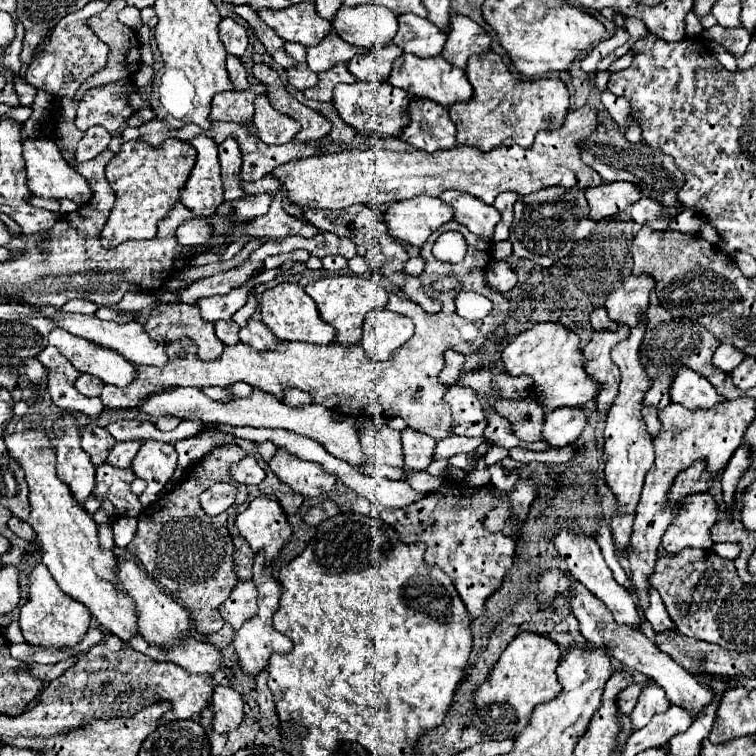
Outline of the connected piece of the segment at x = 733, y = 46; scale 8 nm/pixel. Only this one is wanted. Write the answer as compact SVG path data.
M713 26L709 30L701 32L701 38L705 40L713 40L717 44L723 44L729 52L733 52L735 56L743 54L747 44L749 44L749 32L745 32L745 28L735 28L735 30L725 30L721 26Z

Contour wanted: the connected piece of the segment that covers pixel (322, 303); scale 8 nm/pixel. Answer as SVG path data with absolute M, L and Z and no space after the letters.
M378 273L367 276L335 274L335 276L319 278L317 282L309 282L305 286L305 292L315 300L317 310L323 316L323 320L327 320L337 330L335 342L341 342L341 344L347 344L347 346L357 344L363 336L365 316L373 310L387 308L387 292L381 285L381 280L384 280L384 278Z

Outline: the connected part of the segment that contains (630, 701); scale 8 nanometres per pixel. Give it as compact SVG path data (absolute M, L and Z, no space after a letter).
M645 680L641 684L631 684L629 688L625 688L625 692L621 692L619 702L617 702L617 704L621 704L621 714L631 714L631 710L637 704L637 698L639 698L641 690L647 688L647 686L651 686L651 684L653 684L653 680Z

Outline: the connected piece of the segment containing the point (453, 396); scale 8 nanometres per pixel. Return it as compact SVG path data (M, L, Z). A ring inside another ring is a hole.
M449 386L443 402L449 406L451 410L451 418L453 418L453 434L459 436L481 436L479 432L485 430L487 422L485 422L485 414L481 408L481 402L477 400L477 396L473 394L471 388L465 386Z

